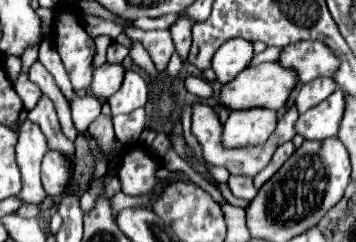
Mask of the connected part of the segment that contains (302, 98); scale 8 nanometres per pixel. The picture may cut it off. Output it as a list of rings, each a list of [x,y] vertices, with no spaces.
[[[327,76],[303,84],[303,88],[297,94],[297,102],[295,102],[299,108],[299,114],[303,114],[309,108],[323,102],[327,96],[331,96],[335,92],[335,88],[337,88],[337,84],[333,82],[333,78],[327,78]]]

